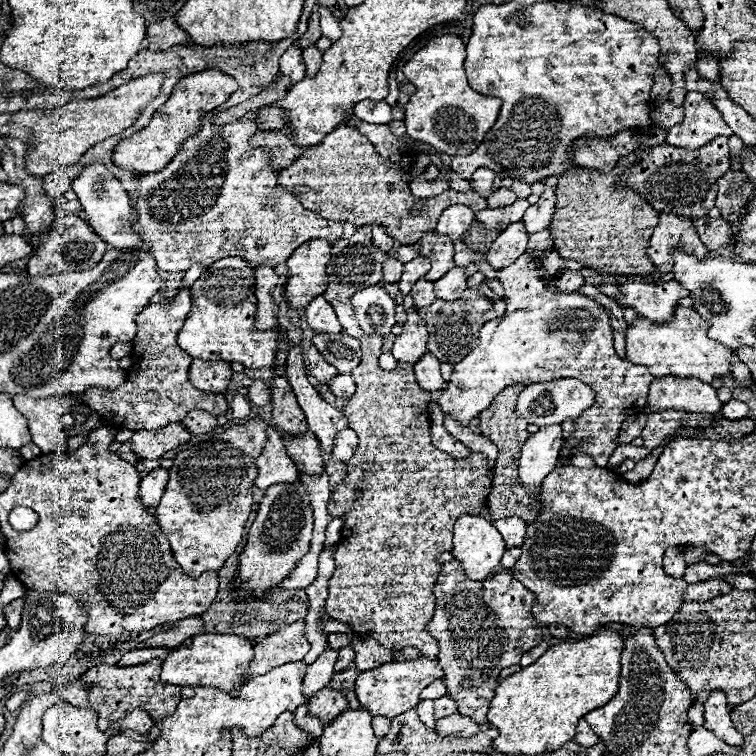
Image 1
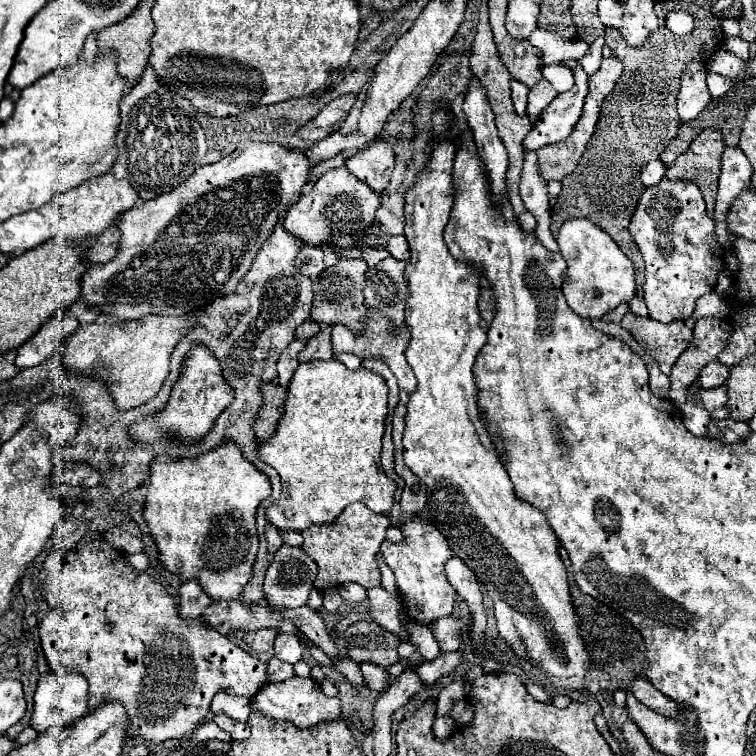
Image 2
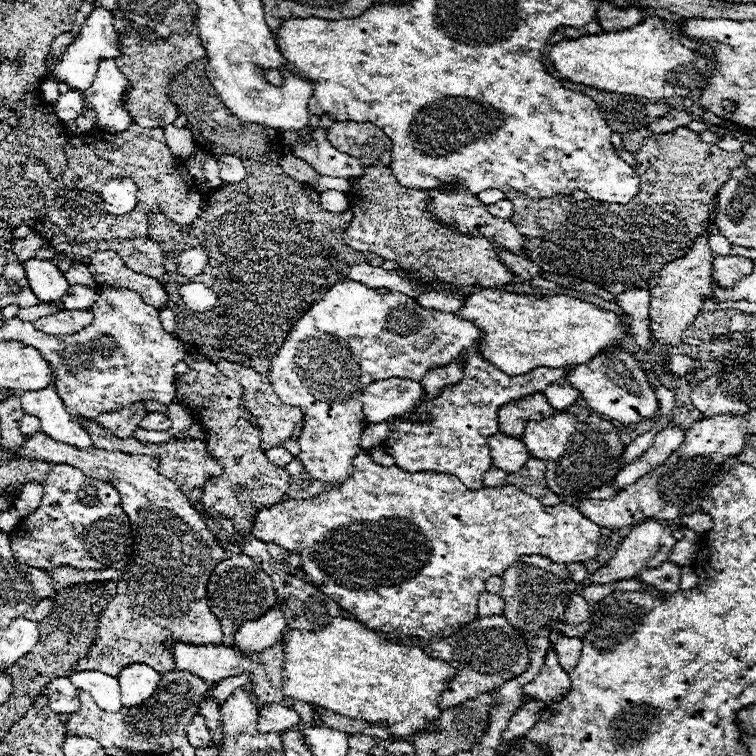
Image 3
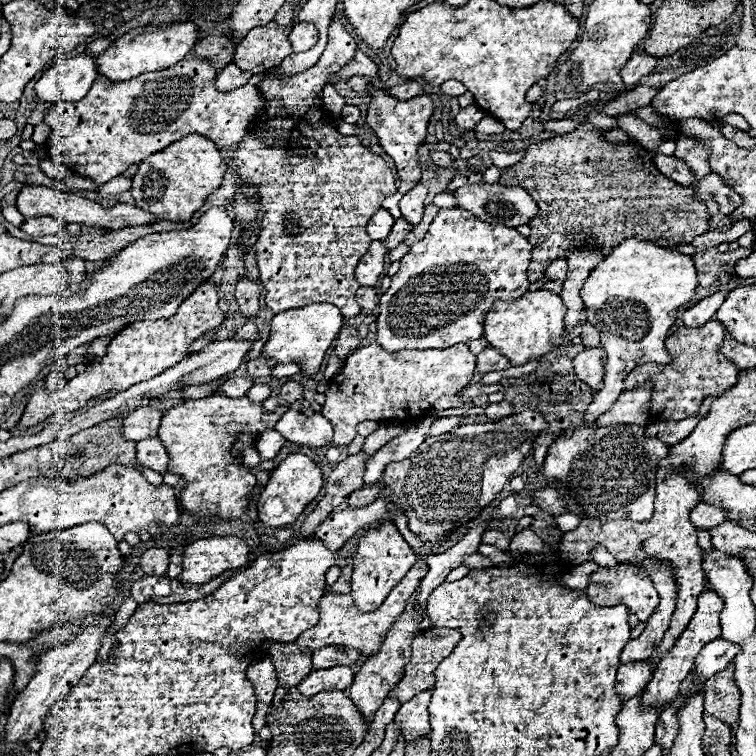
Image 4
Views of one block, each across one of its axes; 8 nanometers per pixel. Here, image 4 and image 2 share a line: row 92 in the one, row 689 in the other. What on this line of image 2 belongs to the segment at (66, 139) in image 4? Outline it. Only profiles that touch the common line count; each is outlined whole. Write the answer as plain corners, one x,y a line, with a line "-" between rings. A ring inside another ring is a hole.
98,536
96,540
92,542
84,542
80,540
76,544
76,548
72,548
66,556
66,562
62,566
60,572
56,572
50,580
50,588
52,592
58,596
60,600
60,606
50,610
46,614
46,618
40,622
40,628
38,628
38,636
40,636
40,642
42,642
42,650
44,650
44,656
48,660
48,668
56,674
82,674
86,680
88,680
88,708
94,712
98,706
104,706
108,702
118,702
118,704
124,704
124,710
126,710
126,716
130,720
130,726
126,728
126,736
128,738
140,738
144,742
152,742
152,744
162,744
166,740
172,740
172,738
182,738
186,736
188,732
196,730
206,714
210,712
210,702
214,698
216,692
224,690
232,696
244,696
244,698
252,698
264,684
266,684
266,664
260,662
258,658
250,656
248,652
244,652
240,646
236,646
234,642
230,642
226,636
218,634
214,628
210,626
204,626
200,618
196,620
182,620
176,612
176,602
172,600
172,596
166,592
166,588
154,580
152,576
148,576
146,572
138,572
134,570
132,566
126,564
124,560
124,552
112,548
102,536

